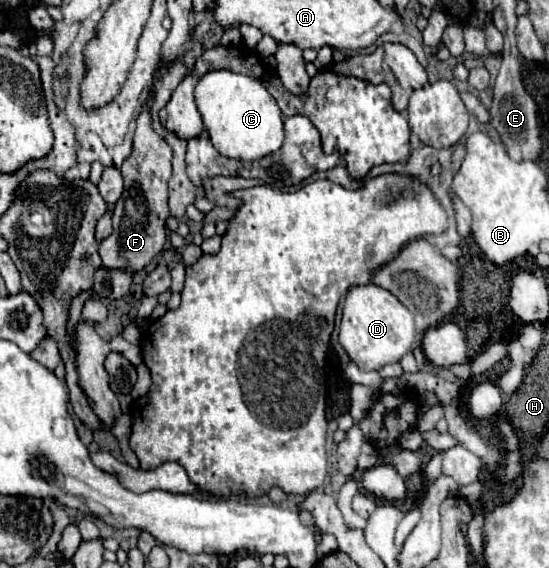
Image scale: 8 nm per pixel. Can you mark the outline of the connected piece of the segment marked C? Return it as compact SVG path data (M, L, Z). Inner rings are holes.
M211 70L199 80L195 102L209 140L223 156L235 160L257 160L281 148L285 136L283 114L275 98L257 78L231 70Z

